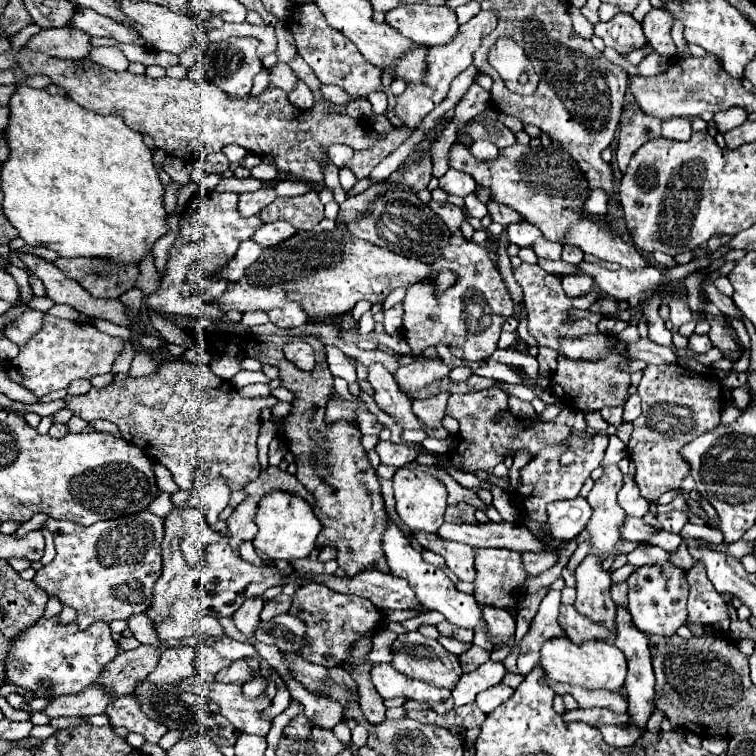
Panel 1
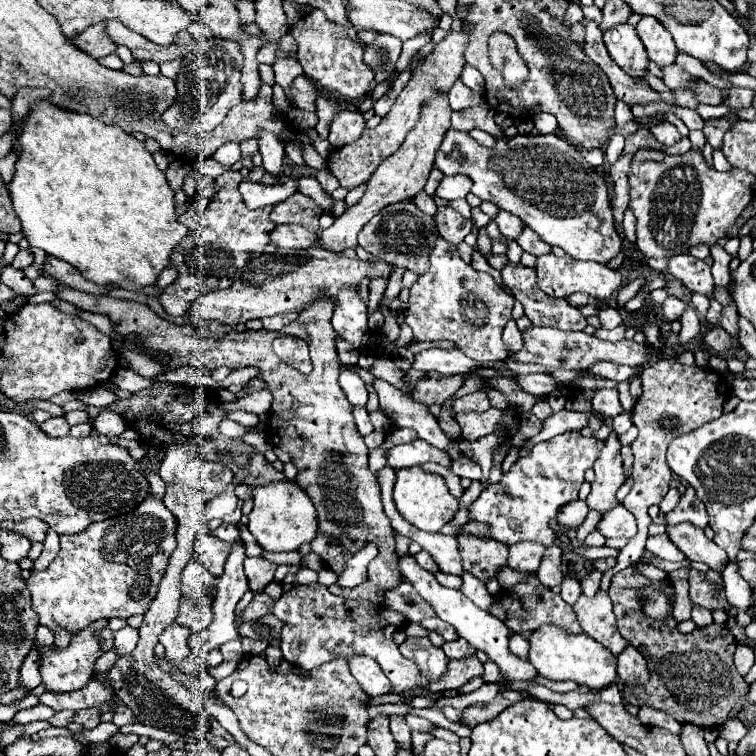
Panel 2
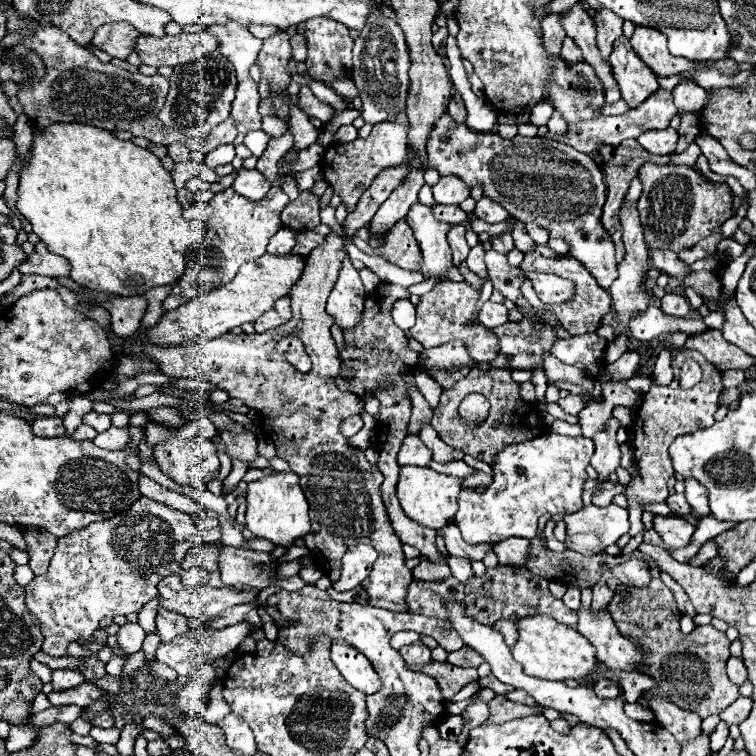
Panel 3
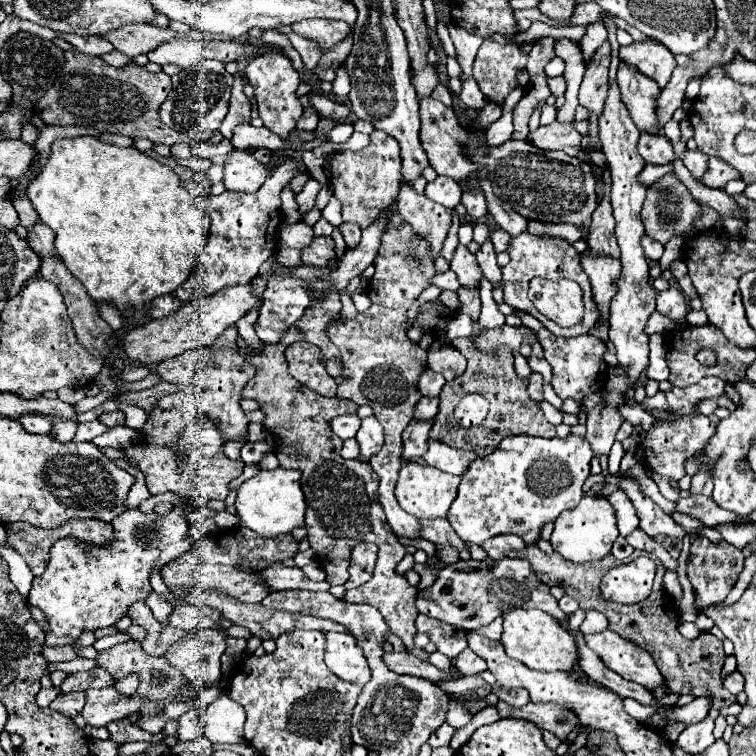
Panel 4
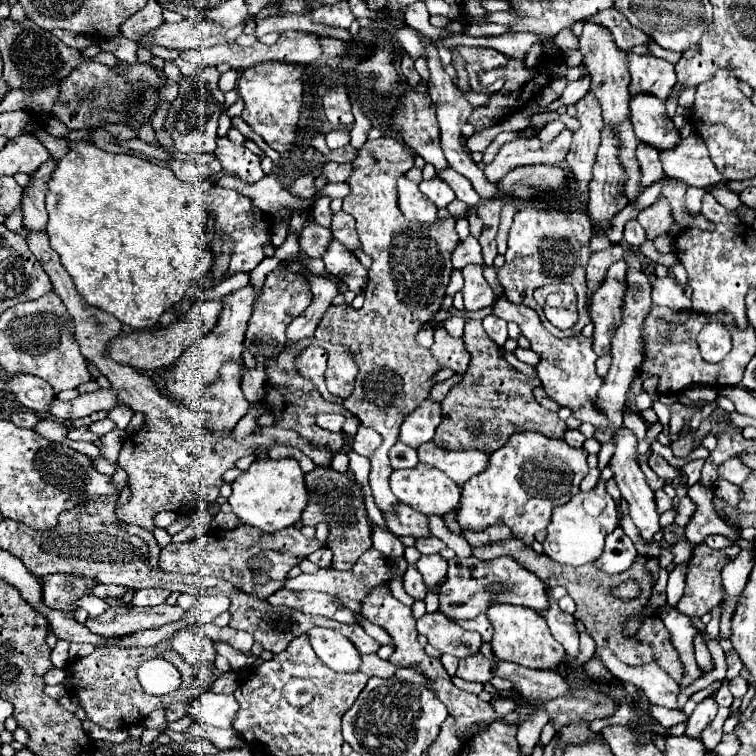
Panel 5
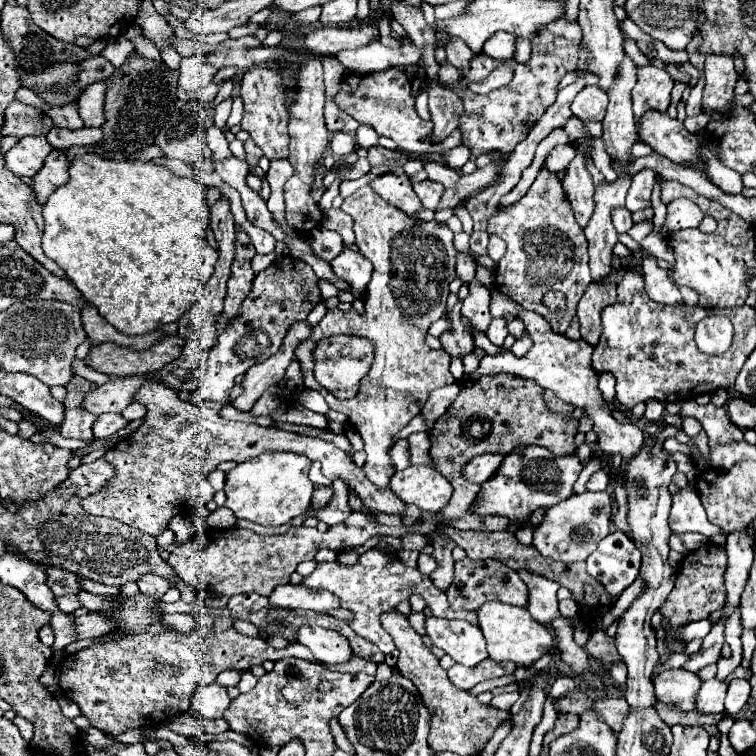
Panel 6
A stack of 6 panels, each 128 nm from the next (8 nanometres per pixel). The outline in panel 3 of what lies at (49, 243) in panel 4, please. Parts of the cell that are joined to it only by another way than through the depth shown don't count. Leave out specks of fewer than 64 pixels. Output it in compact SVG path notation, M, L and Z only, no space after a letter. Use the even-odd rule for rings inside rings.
M36 244L34 254L20 264L18 268L22 274L40 274L50 278L68 278L70 276L70 264L62 256L56 256L44 248L44 244Z

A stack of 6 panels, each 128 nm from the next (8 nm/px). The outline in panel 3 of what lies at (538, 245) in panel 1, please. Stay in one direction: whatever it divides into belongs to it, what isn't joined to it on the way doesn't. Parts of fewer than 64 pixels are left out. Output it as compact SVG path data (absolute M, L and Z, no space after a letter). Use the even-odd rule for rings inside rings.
M516 222L516 224L514 224L512 236L514 236L514 244L516 244L516 248L518 248L518 250L522 250L522 252L532 250L532 248L534 248L534 244L536 244L536 242L530 238L530 234L526 232L526 228L524 228L524 224L522 224L522 222Z

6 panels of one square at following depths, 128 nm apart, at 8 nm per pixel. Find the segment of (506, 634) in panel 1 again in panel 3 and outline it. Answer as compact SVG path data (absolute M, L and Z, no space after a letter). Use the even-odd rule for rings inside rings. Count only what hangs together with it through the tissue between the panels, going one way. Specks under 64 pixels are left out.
M450 558L448 566L450 566L450 570L452 570L452 576L454 576L458 582L466 582L470 576L474 576L472 566L470 566L470 562L468 562L468 560Z

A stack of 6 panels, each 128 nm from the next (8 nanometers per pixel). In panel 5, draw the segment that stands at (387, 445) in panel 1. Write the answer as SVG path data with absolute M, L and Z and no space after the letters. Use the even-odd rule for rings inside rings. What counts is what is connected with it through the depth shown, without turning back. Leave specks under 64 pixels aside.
M424 400L400 428L400 442L420 448L424 442L430 442L436 426L440 424L440 404Z

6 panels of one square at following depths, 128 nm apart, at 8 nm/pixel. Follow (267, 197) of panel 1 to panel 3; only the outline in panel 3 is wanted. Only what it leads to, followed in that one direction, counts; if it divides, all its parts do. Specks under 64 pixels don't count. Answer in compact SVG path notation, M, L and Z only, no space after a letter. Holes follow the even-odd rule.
M316 166L316 168L308 168L308 170L302 170L296 174L296 184L298 184L298 190L310 190L314 186L314 182L318 182L322 178L322 168ZM254 168L254 170L240 170L232 188L242 194L244 198L248 198L250 202L258 202L262 198L268 196L270 192L270 182Z

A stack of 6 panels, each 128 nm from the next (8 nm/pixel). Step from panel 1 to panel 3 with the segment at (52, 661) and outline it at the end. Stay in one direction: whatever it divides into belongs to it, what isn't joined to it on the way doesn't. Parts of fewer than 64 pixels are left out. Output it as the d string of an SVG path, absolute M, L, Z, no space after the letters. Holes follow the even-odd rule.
M64 668L64 670L54 670L54 690L68 690L68 688L74 688L78 684L86 682L86 678L74 670L74 668Z

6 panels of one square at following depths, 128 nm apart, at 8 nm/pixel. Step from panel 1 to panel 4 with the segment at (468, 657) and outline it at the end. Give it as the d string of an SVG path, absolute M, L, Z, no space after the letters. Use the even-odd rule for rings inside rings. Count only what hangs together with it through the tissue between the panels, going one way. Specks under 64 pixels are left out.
M390 652L384 656L384 662L388 662L388 668L392 668L398 674L412 674L412 676L434 680L434 682L438 682L442 678L462 678L462 674L456 668L450 668L450 672L444 672L444 670L436 668L434 664L416 658L414 654ZM450 696L450 708L448 708L446 724L454 726L454 728L462 728L462 726L466 726L466 724L472 720L472 716L470 716L470 712L464 710L464 706L468 706L468 704L462 704L462 702L456 704L456 698Z

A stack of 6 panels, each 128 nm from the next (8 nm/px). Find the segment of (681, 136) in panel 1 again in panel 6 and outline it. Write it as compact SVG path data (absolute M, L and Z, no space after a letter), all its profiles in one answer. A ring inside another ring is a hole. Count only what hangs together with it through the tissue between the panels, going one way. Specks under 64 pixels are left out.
M648 168L636 172L634 180L632 180L632 188L628 190L628 196L626 196L626 208L630 212L636 212L636 210L650 206L650 196L652 196L654 184L656 184L656 172L652 172Z

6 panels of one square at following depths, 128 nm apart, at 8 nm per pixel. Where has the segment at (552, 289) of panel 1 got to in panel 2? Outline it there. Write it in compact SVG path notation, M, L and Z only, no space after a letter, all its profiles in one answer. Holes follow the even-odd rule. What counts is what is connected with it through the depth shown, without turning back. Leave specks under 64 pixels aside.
M508 262L506 268L502 268L502 280L508 284L514 298L524 306L524 314L532 320L534 326L550 326L550 328L560 328L560 330L584 330L586 328L586 318L580 314L578 308L570 306L564 298L546 296L546 292L538 288L538 276L534 268Z

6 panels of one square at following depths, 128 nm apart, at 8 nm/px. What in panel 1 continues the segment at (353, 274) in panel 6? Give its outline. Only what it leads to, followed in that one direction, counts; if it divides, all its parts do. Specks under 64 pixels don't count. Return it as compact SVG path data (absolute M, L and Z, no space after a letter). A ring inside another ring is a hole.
M272 222L272 224L264 224L262 228L258 228L252 236L252 240L256 244L260 244L262 248L266 246L274 246L284 242L288 236L296 234L296 228L292 228L292 224L288 222Z

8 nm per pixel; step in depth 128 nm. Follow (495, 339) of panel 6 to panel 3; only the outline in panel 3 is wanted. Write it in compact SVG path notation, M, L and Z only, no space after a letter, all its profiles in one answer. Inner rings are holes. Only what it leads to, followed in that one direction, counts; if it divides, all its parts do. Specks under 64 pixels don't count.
M478 240L478 244L470 250L468 254L468 268L472 272L476 272L478 276L482 276L484 280L488 278L488 272L486 272L486 264L484 264L484 248L482 248L482 242ZM484 304L478 314L478 320L488 328L496 328L508 322L508 310L504 304Z

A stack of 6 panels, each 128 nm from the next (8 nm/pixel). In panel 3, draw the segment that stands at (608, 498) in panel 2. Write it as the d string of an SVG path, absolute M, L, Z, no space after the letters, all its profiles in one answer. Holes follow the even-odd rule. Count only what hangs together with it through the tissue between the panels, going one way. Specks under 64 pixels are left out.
M612 418L606 426L604 432L596 434L592 440L596 444L596 452L590 460L590 464L596 468L598 472L598 482L596 482L596 490L602 488L602 484L608 480L610 474L616 472L616 468L620 466L620 446L616 442L616 430L620 428L620 422L616 418Z

